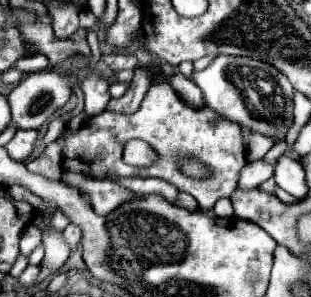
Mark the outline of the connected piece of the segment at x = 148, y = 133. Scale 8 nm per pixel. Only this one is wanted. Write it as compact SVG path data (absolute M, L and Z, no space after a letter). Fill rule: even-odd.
M156 83L148 89L140 109L136 113L124 115L116 111L103 111L94 115L82 125L78 131L64 129L60 135L64 141L62 147L62 169L80 173L90 179L110 179L116 181L120 177L160 177L172 183L178 191L190 193L202 211L210 211L214 203L222 197L230 197L238 187L240 171L246 165L246 153L242 147L240 127L236 123L228 123L228 119L220 119L210 107L190 107L182 101L182 97L172 89L170 83ZM142 139L146 141L158 155L158 159L150 167L132 167L122 161L122 149L126 141ZM182 157L196 157L204 165L212 169L208 179L190 179L182 175L176 167L176 161Z

